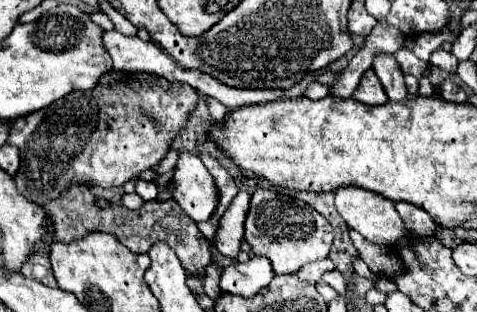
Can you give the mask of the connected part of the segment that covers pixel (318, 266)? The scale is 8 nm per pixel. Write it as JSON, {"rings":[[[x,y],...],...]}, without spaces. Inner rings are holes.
{"rings":[[[324,259],[324,261],[316,261],[316,263],[304,265],[296,275],[300,277],[300,281],[312,281],[312,283],[316,283],[322,277],[322,273],[326,273],[330,269],[334,269],[334,263],[330,259]]]}

